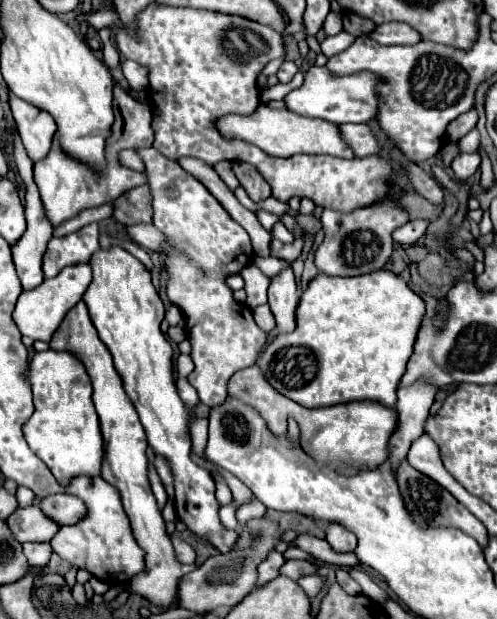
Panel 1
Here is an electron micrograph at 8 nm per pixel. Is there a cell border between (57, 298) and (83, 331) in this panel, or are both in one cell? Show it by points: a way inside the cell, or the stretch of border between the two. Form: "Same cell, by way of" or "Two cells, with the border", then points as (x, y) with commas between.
Two cells, with the border (48, 342), (51, 341), (53, 333), (61, 324), (69, 309), (72, 309), (82, 300)

